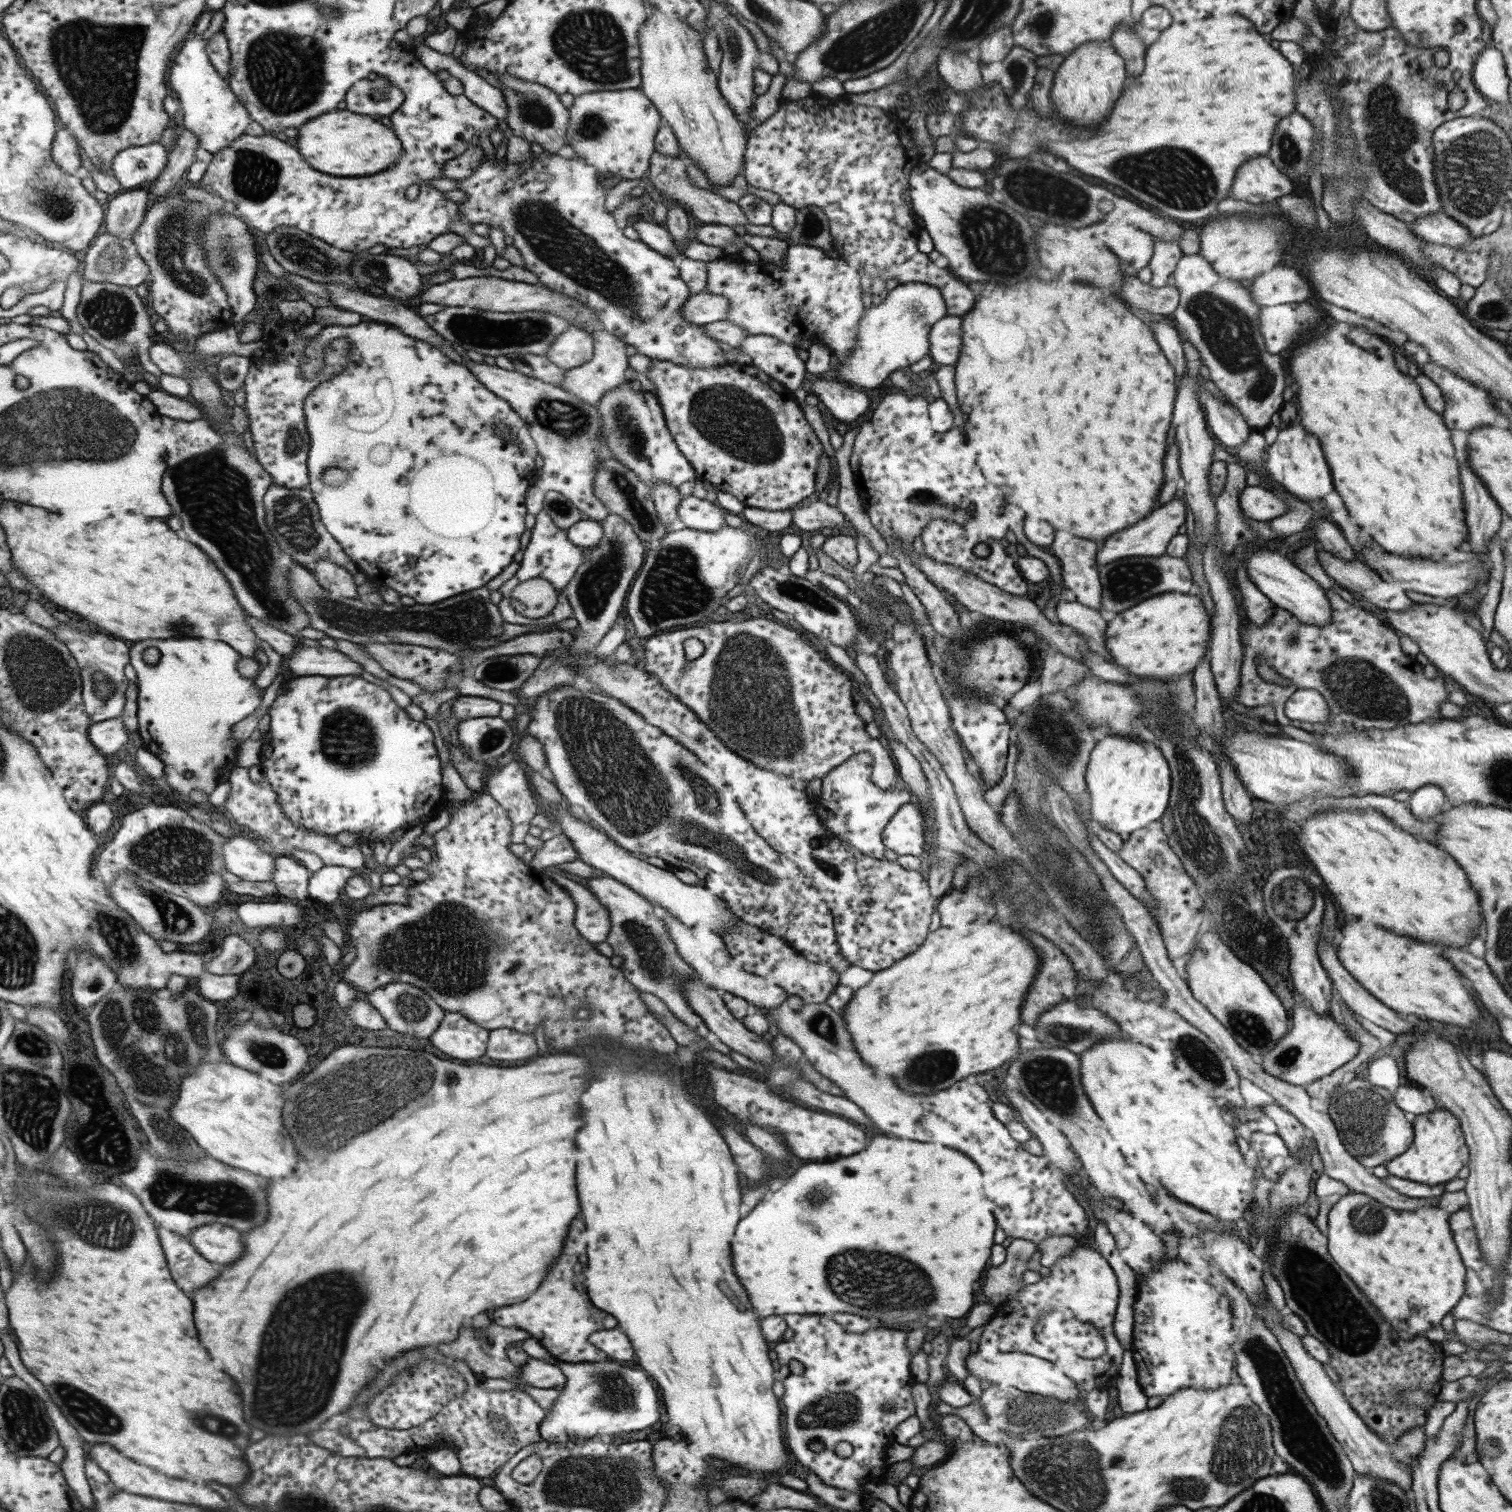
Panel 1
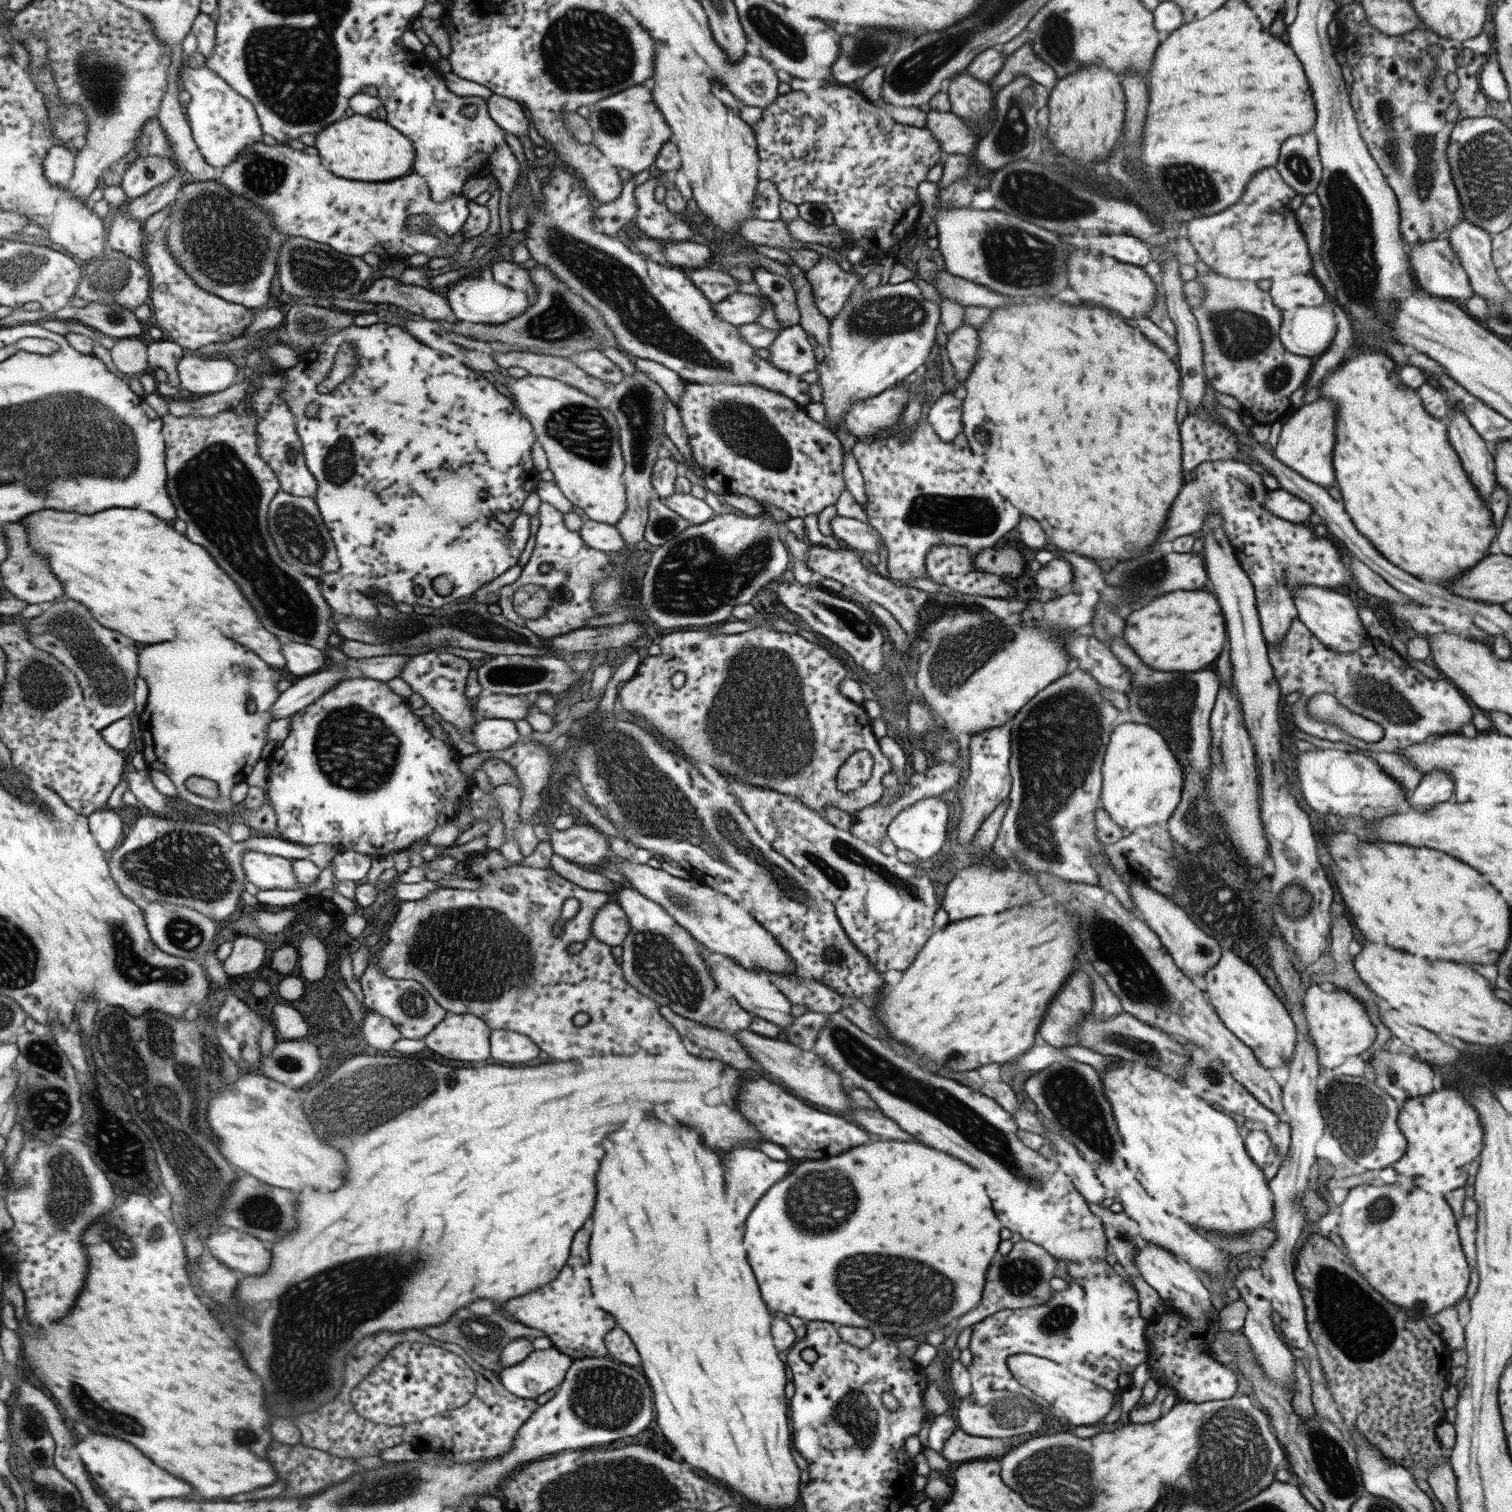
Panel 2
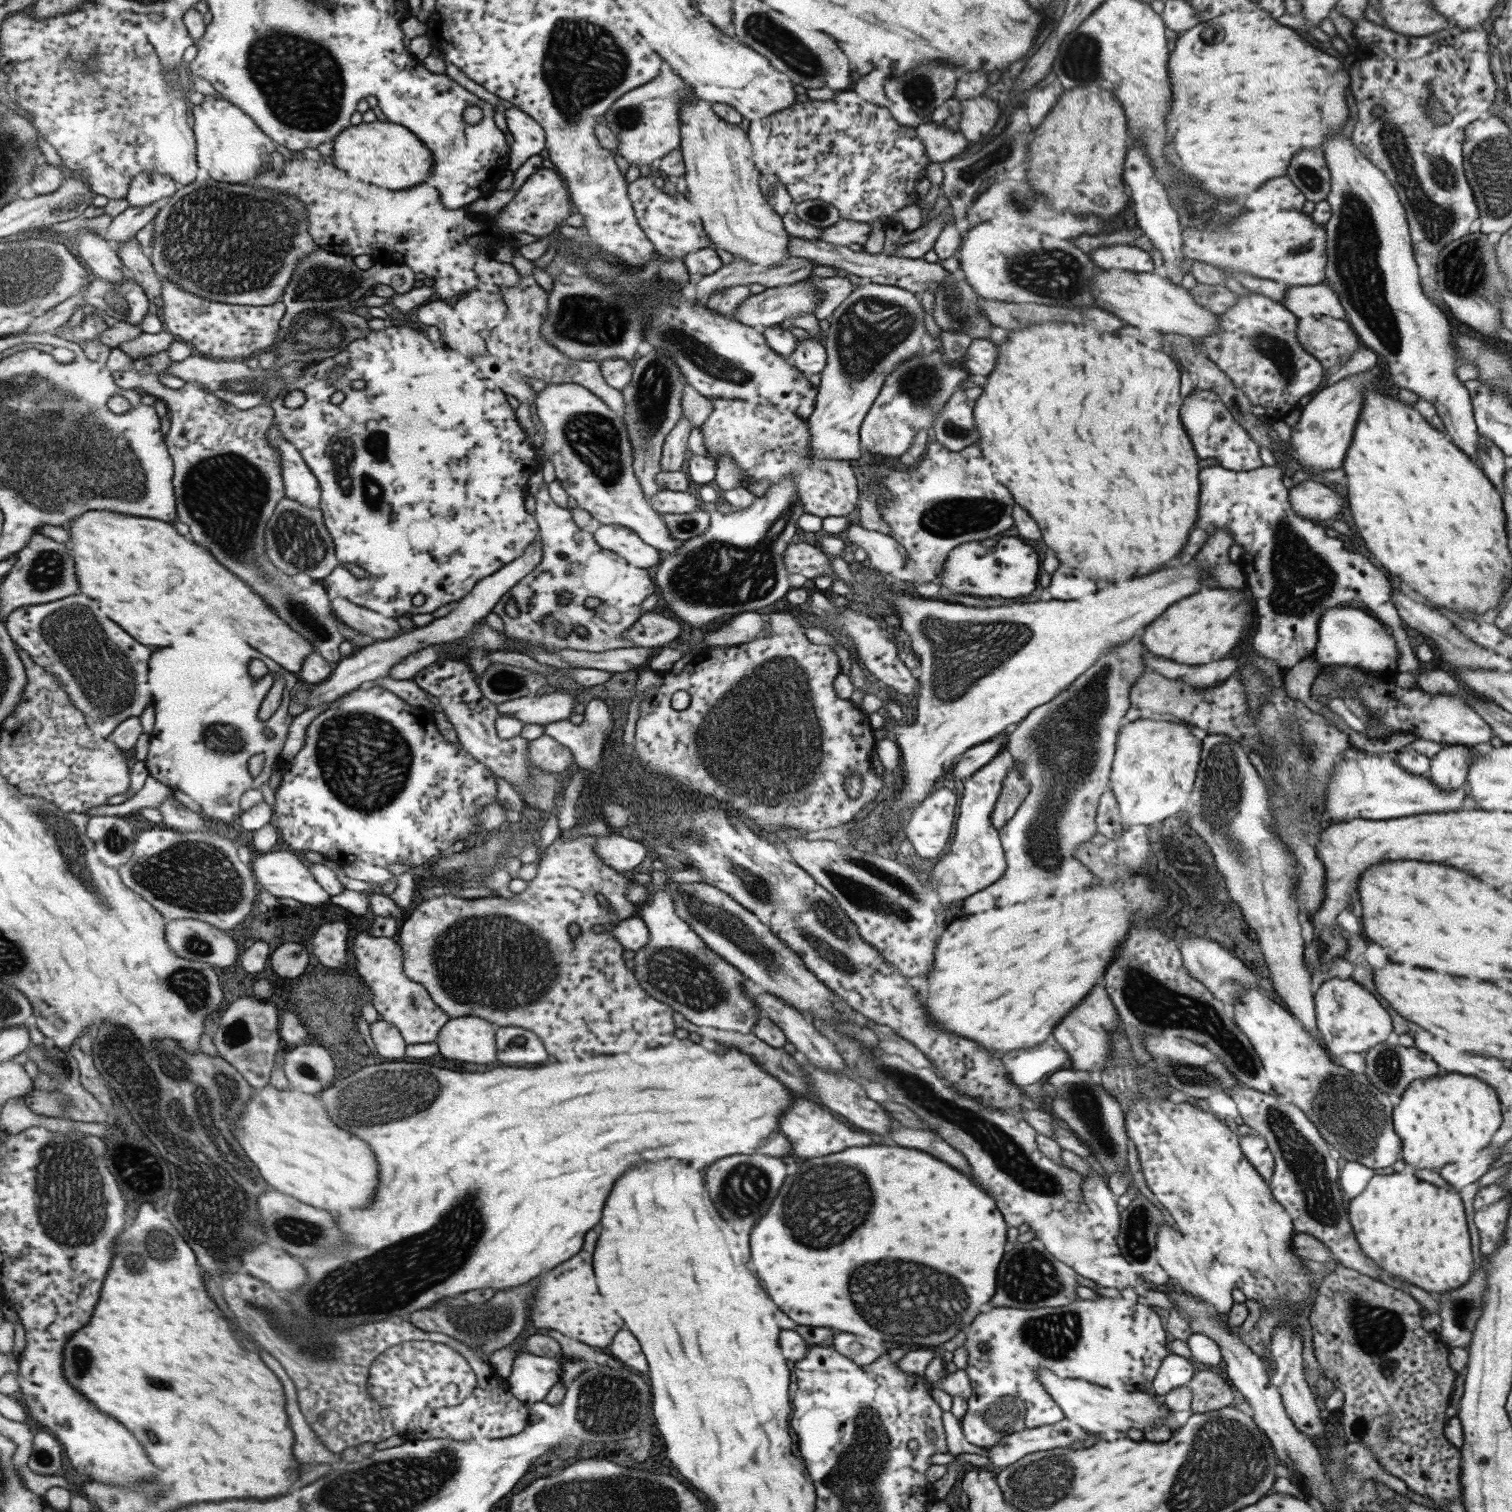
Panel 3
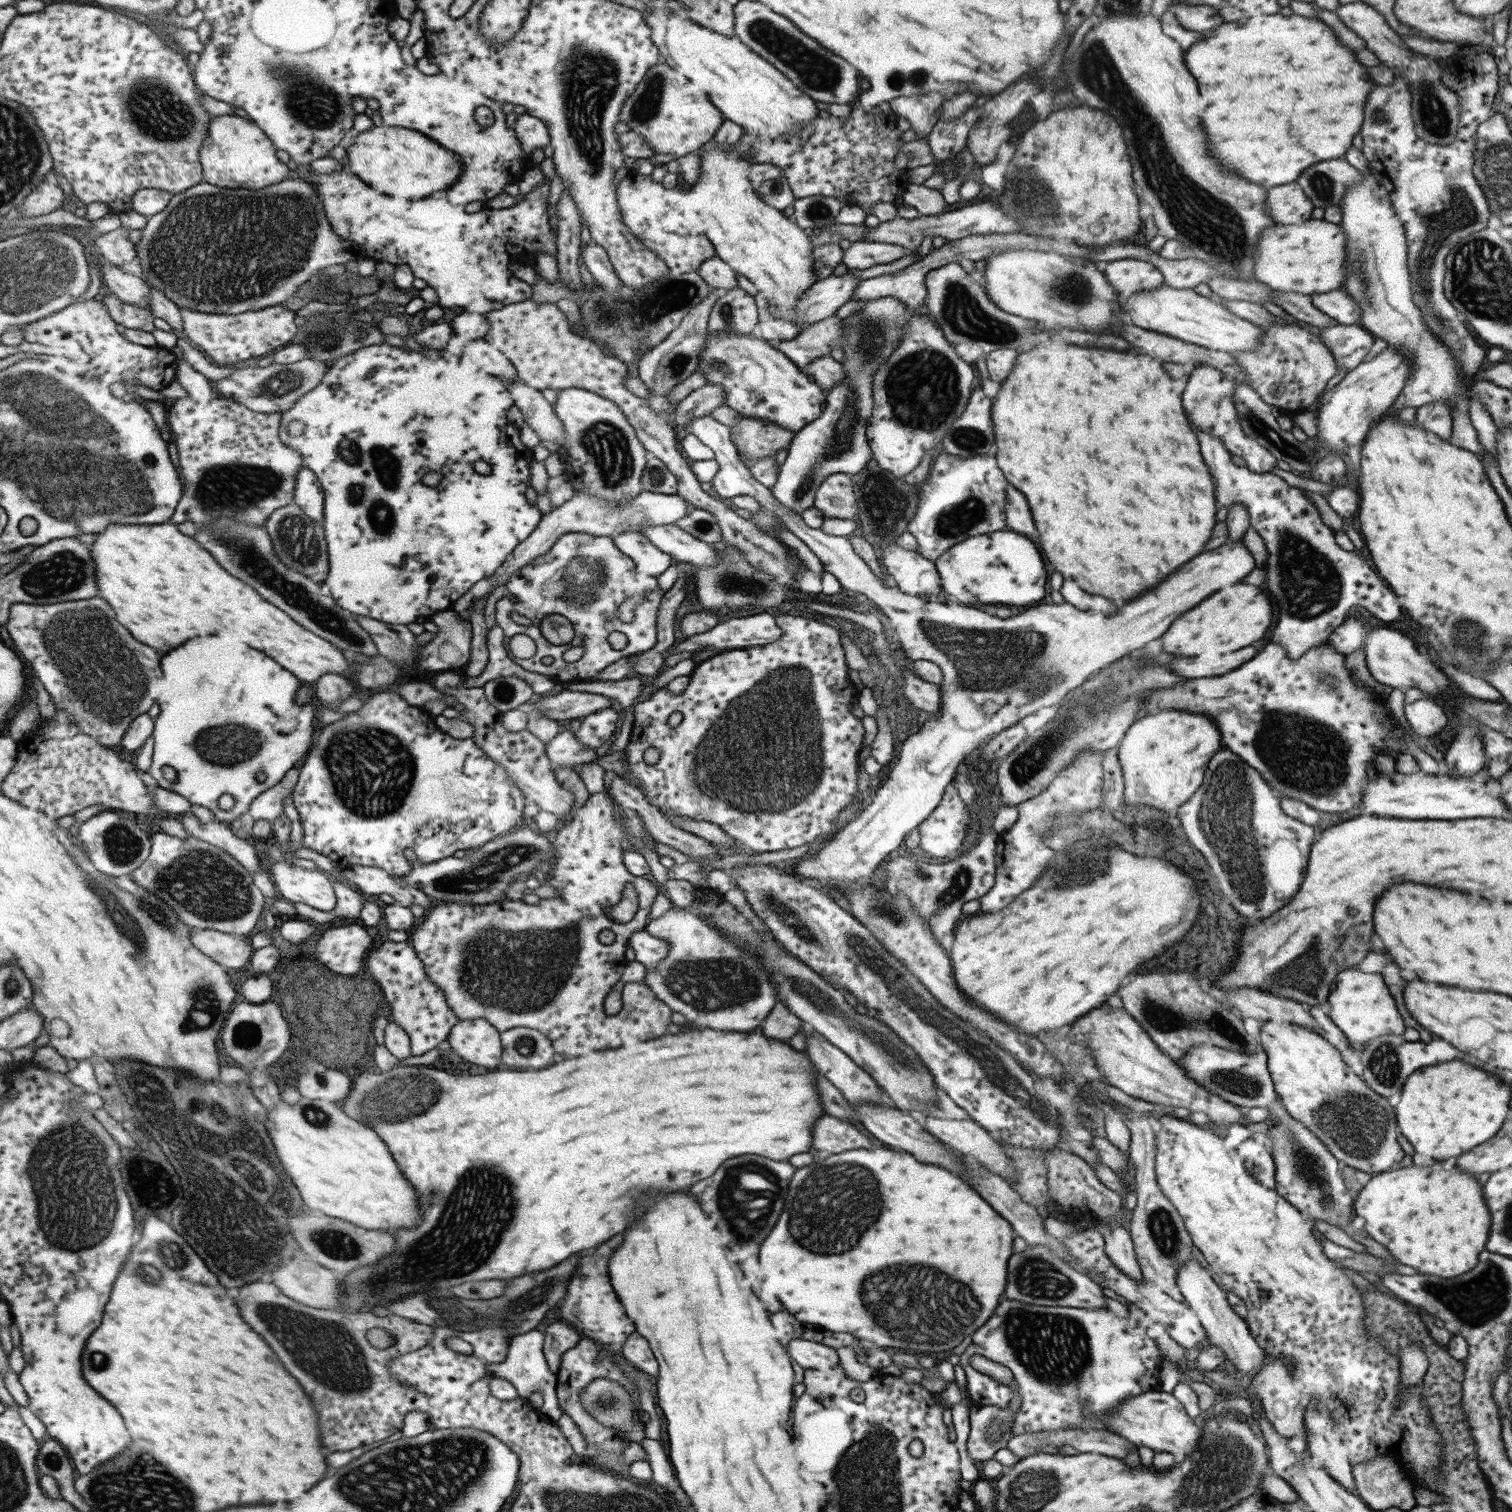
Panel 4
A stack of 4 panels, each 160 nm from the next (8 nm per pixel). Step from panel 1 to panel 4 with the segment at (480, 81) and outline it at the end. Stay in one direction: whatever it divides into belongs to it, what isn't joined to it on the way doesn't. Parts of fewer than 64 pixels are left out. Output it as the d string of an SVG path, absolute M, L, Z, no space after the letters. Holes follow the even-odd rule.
M527 112L519 116L514 125L517 138L521 140L521 147L525 153L533 153L537 149L544 149L551 145L549 127L545 122Z

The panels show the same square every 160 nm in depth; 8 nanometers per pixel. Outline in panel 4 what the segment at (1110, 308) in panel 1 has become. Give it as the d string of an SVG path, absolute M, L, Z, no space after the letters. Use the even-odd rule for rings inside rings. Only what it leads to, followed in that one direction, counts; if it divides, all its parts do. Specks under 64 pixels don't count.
M1055 338L1019 352L1012 371L1009 371L1009 374L1000 382L1000 388L990 404L990 422L992 422L995 444L993 458L1008 484L1015 486L1025 496L1035 522L1034 526L1039 532L1039 544L1041 544L1043 556L1057 572L1061 572L1063 580L1073 580L1081 586L1081 590L1089 594L1105 596L1117 606L1141 594L1143 588L1147 590L1155 586L1177 566L1197 556L1197 552L1201 552L1205 544L1205 538L1211 534L1213 524L1216 523L1213 516L1218 507L1213 492L1214 484L1201 460L1195 434L1187 424L1187 418L1183 414L1181 400L1179 400L1183 385L1179 380L1171 380L1163 370L1161 362L1153 356L1143 356L1143 354L1133 356L1133 354L1115 352L1115 350L1085 348L1085 346L1065 344L1061 338Z

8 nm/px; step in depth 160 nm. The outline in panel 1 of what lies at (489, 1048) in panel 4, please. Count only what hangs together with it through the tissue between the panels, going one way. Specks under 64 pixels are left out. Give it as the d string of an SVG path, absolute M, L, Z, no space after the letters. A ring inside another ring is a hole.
M462 1012L447 1013L429 1041L450 1058L475 1060L488 1052L490 1030L473 1022Z

